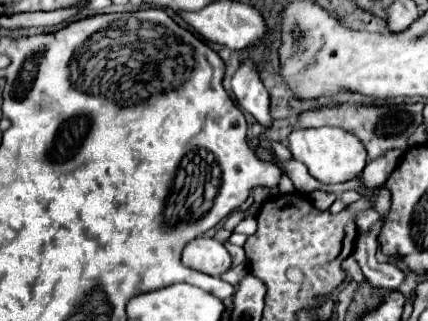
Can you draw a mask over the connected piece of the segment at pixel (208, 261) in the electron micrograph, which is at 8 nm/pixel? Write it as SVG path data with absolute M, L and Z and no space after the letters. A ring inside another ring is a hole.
M197 237L183 249L183 265L207 275L223 275L231 261L223 243L211 237Z

